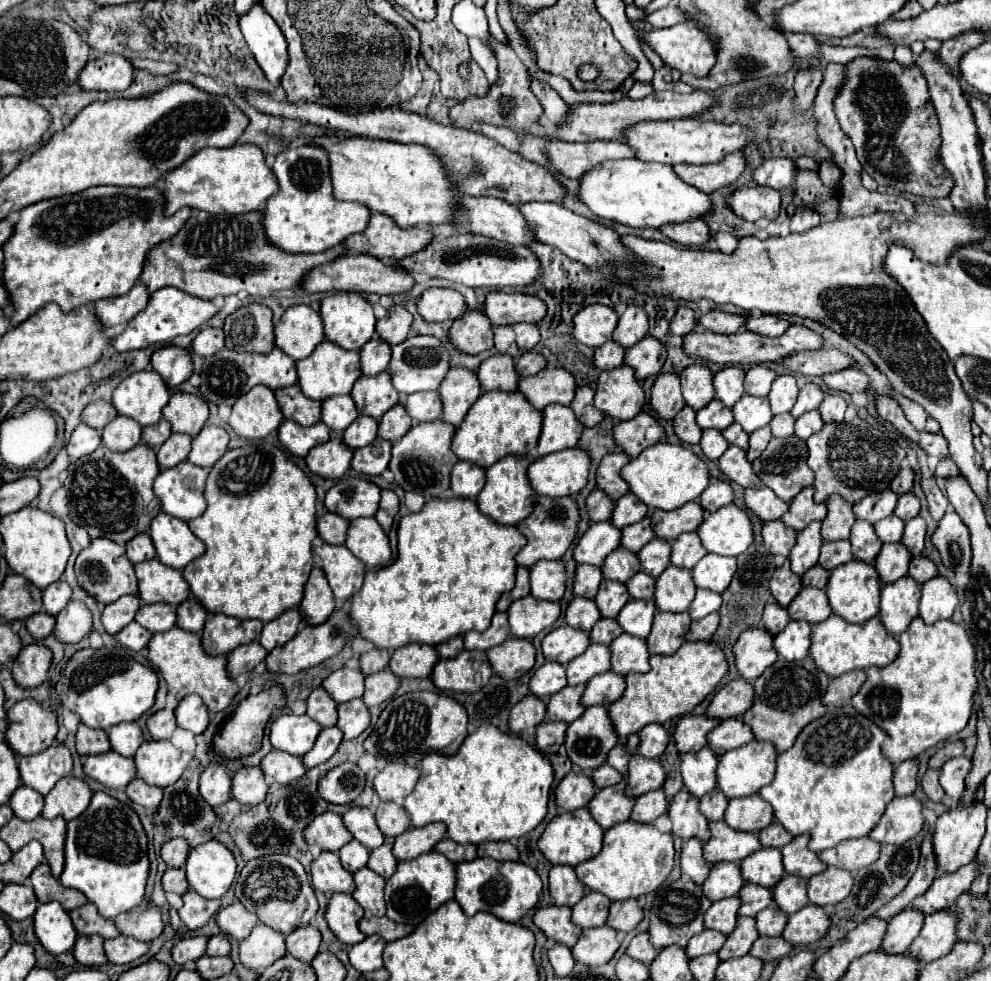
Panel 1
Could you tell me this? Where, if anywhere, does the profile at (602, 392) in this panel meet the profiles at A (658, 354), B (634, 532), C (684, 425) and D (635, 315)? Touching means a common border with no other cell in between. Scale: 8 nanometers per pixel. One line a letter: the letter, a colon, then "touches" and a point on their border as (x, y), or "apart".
A: touches (633, 372)
B: apart
C: apart
D: apart

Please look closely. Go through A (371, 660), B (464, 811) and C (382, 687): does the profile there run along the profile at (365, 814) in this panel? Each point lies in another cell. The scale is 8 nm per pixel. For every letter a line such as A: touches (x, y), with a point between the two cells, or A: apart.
A: apart
B: apart
C: apart

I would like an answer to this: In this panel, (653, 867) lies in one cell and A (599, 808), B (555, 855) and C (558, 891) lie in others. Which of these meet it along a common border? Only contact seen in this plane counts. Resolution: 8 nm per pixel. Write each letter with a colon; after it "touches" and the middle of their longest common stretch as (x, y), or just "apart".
A: touches (616, 824)
B: touches (595, 855)
C: touches (578, 880)

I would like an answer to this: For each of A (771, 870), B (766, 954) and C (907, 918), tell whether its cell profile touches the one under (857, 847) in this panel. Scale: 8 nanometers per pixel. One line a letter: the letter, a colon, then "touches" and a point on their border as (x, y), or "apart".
A: apart
B: apart
C: apart

